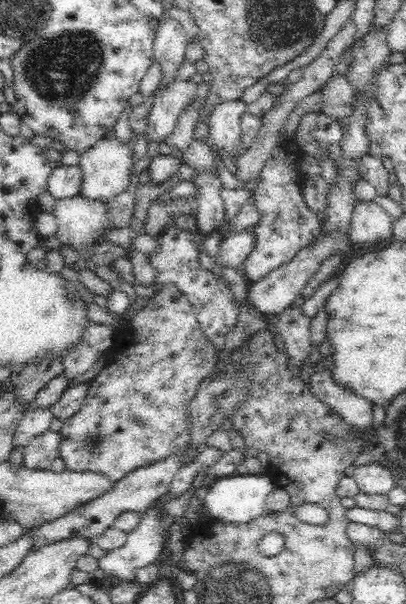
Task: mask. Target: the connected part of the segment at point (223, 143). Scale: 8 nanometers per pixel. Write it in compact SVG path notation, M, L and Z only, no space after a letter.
M240 99L223 101L215 105L207 122L215 146L236 159L244 153L240 127L240 115L244 110L247 110L247 106Z

